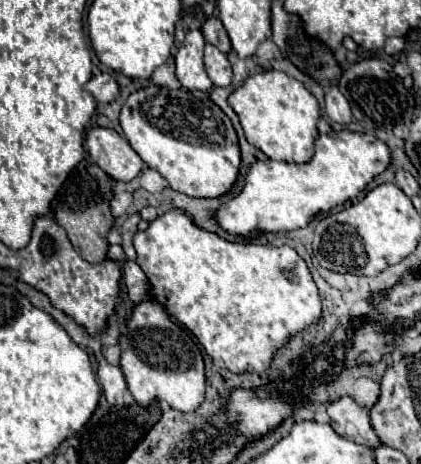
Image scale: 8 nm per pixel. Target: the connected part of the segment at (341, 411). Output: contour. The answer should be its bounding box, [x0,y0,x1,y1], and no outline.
[327,398,379,448]

